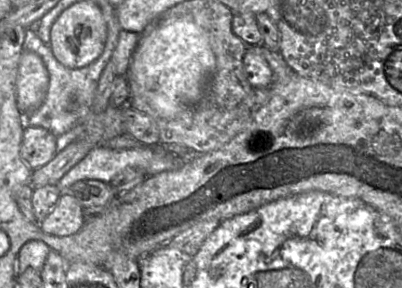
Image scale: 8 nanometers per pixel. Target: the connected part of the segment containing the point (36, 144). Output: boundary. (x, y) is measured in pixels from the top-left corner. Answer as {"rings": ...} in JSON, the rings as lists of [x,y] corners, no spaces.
{"rings":[[[26,126],[20,148],[20,156],[26,165],[35,170],[51,161],[57,154],[57,137],[50,131]]]}

